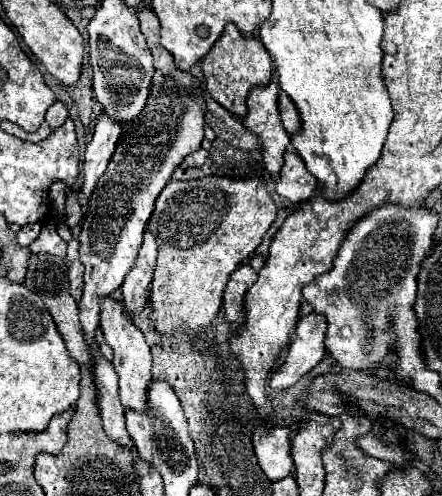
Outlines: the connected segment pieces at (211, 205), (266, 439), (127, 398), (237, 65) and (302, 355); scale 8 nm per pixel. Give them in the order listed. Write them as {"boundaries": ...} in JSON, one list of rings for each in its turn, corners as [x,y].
{"boundaries":[[[[204,176],[198,180],[170,180],[160,192],[154,212],[148,222],[148,230],[158,242],[158,264],[154,280],[150,284],[150,322],[154,330],[162,336],[172,336],[174,332],[184,332],[192,340],[206,330],[216,318],[222,292],[230,274],[246,260],[262,242],[262,236],[276,218],[276,206],[266,190],[266,180],[262,176],[234,178],[234,176]]],[[[290,426],[276,428],[256,428],[254,430],[254,450],[258,464],[270,480],[282,480],[288,474],[294,474],[292,444],[290,444]]],[[[106,298],[102,302],[102,312],[100,312],[100,328],[104,332],[106,344],[114,350],[114,370],[120,378],[120,402],[126,410],[146,410],[148,402],[148,388],[152,384],[152,354],[146,344],[144,334],[130,322],[128,316],[124,316],[120,304],[112,298]]],[[[228,24],[216,40],[216,44],[210,48],[210,52],[202,58],[202,74],[204,84],[210,96],[228,112],[232,112],[238,118],[244,118],[248,114],[246,108],[246,96],[254,86],[268,84],[272,76],[272,58],[266,52],[266,48],[260,44],[258,36],[242,36],[234,24]]],[[[308,314],[298,320],[294,340],[288,346],[286,362],[272,374],[270,386],[274,390],[284,390],[296,384],[304,374],[308,374],[324,358],[324,338],[326,338],[326,316]]]]}

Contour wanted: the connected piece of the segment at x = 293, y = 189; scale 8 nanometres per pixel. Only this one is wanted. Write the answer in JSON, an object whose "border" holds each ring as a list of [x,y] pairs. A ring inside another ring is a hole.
{"border":[[[288,148],[284,154],[284,166],[276,180],[276,192],[294,204],[308,202],[314,196],[318,180],[306,170],[302,158]]]}

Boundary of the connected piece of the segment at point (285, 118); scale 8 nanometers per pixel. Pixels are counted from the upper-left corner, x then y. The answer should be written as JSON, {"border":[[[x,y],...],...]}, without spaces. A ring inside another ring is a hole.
{"border":[[[280,90],[278,104],[280,104],[280,116],[282,116],[282,124],[284,124],[286,132],[288,132],[288,134],[296,134],[296,132],[302,128],[302,120],[300,120],[298,108],[296,108],[294,102],[288,98],[288,94],[282,92],[282,90]]]}

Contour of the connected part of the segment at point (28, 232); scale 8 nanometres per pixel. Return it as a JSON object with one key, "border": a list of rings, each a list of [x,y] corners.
{"border":[[[40,222],[24,226],[24,228],[18,232],[18,244],[20,244],[20,246],[30,246],[30,244],[38,238],[38,234],[40,234],[40,226],[42,226]]]}

